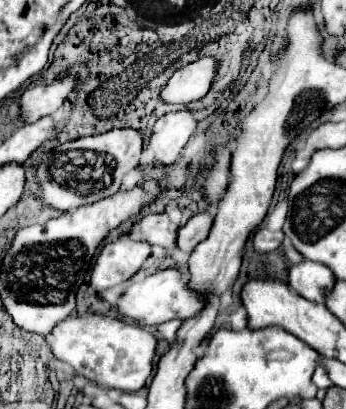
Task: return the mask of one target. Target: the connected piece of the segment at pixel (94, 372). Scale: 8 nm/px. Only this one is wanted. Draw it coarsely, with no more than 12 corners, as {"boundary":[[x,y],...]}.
{"boundary":[[87,314],[45,336],[55,358],[101,388],[137,392],[157,338]]}

